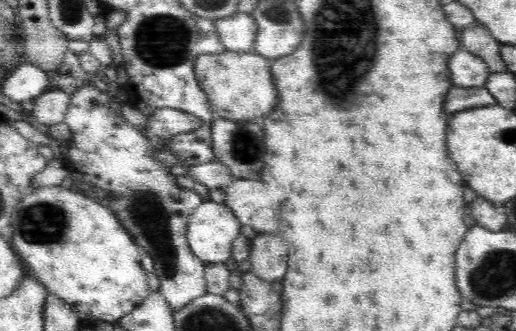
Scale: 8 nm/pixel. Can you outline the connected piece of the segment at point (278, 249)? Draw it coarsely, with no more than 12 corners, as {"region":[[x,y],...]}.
{"region":[[282,239],[251,241],[250,271],[273,282],[286,273]]}

